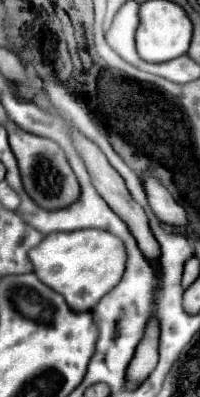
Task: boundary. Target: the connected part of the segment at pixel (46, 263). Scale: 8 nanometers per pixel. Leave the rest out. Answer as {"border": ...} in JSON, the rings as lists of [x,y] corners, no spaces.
{"border":[[[75,230],[75,232],[51,232],[41,244],[29,250],[35,276],[57,290],[73,312],[91,310],[105,292],[109,292],[121,272],[125,270],[125,248],[121,240],[105,230]]]}

